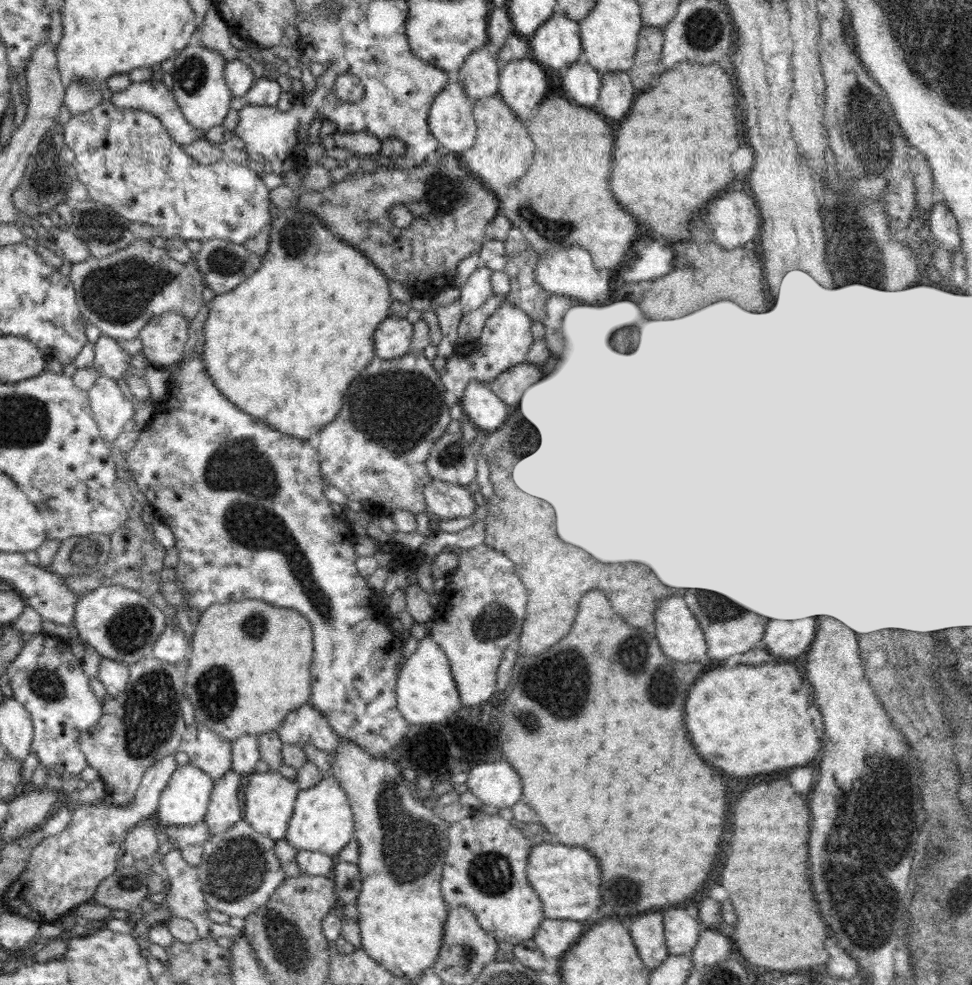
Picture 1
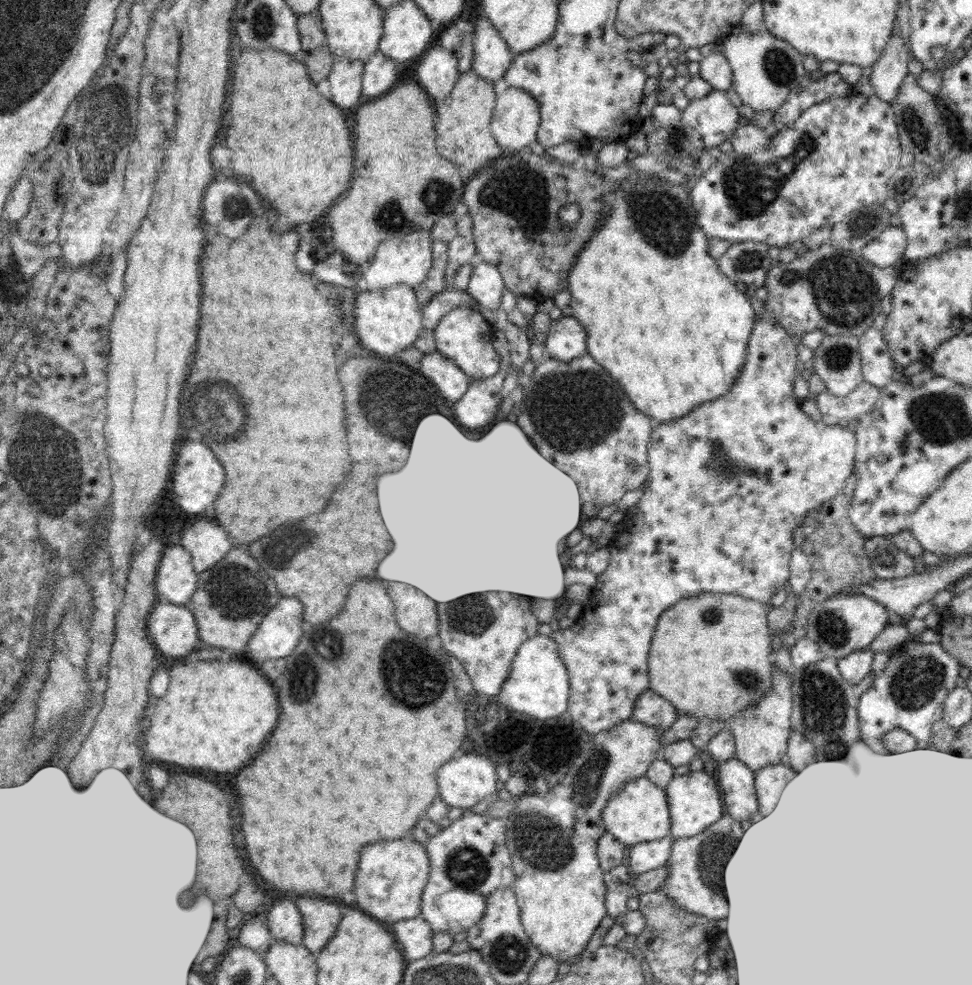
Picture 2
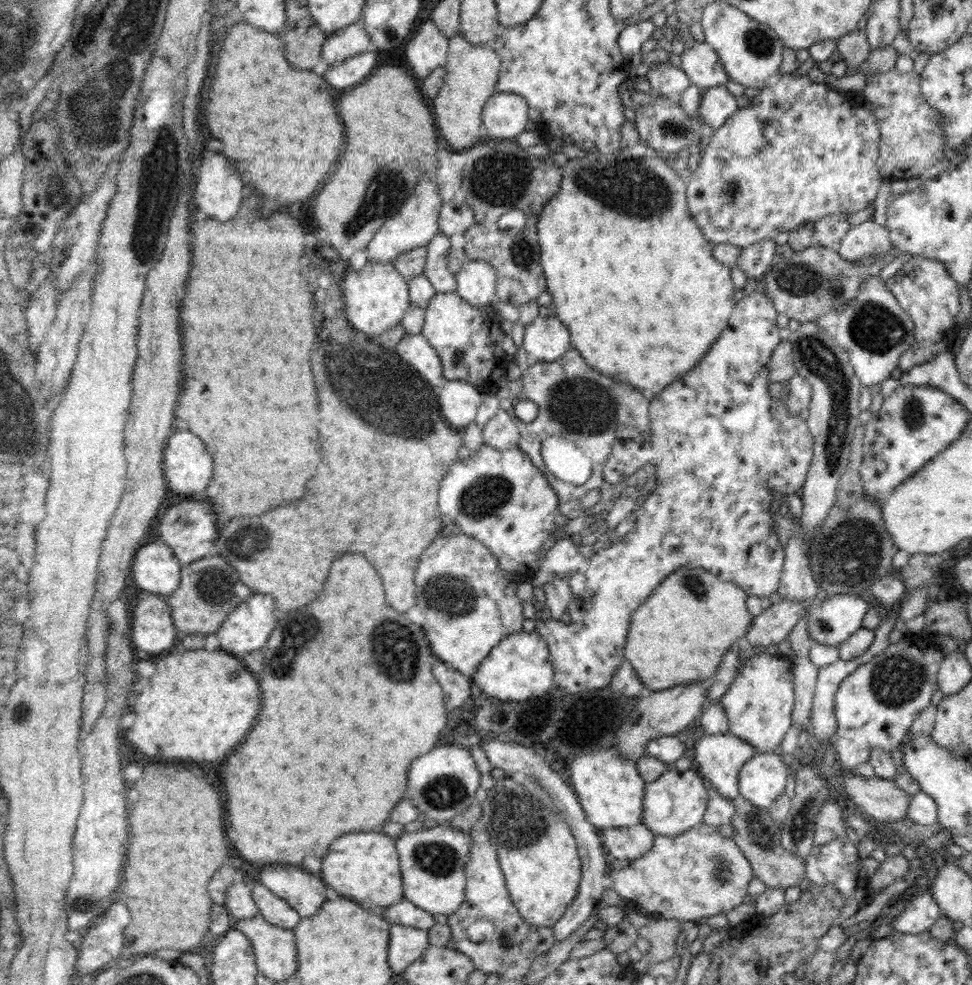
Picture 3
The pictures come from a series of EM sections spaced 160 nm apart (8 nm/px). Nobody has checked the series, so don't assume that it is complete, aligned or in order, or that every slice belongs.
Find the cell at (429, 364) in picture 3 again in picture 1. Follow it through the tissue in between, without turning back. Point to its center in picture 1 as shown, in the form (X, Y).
(516, 385)

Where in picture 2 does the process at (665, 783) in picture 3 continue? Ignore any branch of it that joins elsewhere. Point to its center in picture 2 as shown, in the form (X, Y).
(693, 803)

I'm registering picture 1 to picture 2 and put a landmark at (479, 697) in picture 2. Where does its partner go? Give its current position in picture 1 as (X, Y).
(492, 697)

